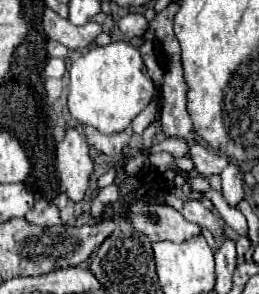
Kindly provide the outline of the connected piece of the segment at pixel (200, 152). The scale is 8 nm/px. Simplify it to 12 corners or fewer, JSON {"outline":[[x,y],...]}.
{"outline":[[192,144],[194,168],[202,176],[220,174],[228,160],[204,144]]}

